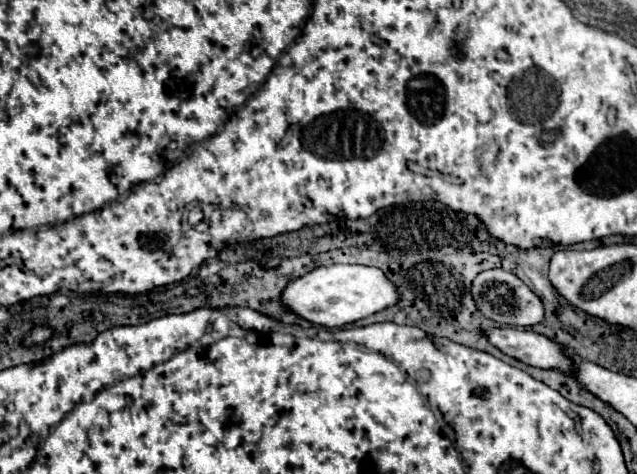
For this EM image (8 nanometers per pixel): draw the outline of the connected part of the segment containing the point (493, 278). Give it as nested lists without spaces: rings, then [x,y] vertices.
[[[489,269],[489,271],[479,273],[473,279],[471,295],[473,295],[473,301],[475,301],[477,309],[487,319],[493,319],[499,325],[521,325],[521,327],[529,327],[529,325],[541,323],[541,319],[543,319],[541,299],[519,277],[515,277],[509,271]]]

